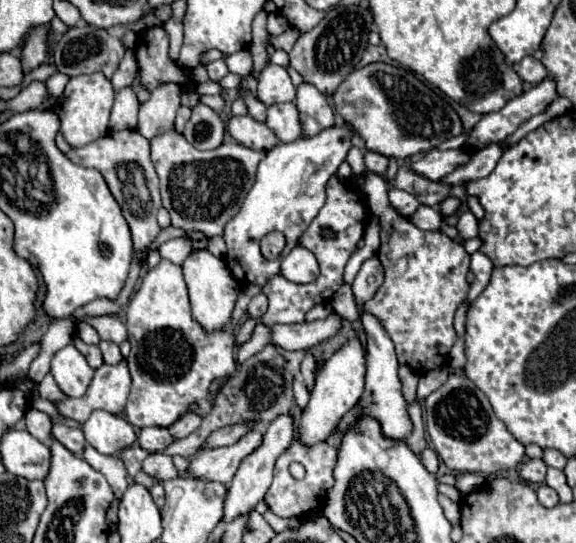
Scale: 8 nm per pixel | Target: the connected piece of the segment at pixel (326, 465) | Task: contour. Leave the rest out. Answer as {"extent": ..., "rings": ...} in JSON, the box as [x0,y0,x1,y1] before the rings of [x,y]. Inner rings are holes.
{"extent":[266,437,338,517],"rings":[[[296,437],[294,443],[280,455],[274,467],[274,481],[266,493],[266,503],[270,505],[270,511],[274,511],[280,517],[292,517],[292,515],[302,515],[308,511],[318,511],[324,507],[326,501],[326,491],[334,485],[332,471],[336,467],[336,455],[338,451],[330,447],[328,443],[316,443],[314,447],[302,447],[302,441]],[[292,461],[298,461],[306,469],[306,477],[302,481],[296,481],[288,473],[288,465]]]}

